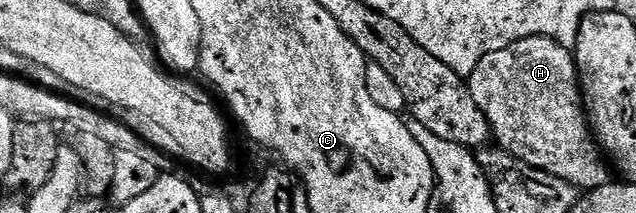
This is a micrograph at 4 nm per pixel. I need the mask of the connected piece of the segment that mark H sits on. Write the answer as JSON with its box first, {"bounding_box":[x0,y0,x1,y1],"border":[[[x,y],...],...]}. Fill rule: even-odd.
{"bounding_box":[467,36,610,192],"border":[[[531,36],[507,48],[499,48],[499,52],[483,56],[475,72],[468,75],[467,81],[475,104],[479,104],[483,116],[487,116],[492,141],[500,149],[531,164],[531,168],[539,168],[543,172],[551,172],[551,176],[559,176],[559,180],[567,180],[567,184],[577,187],[581,192],[606,186],[610,182],[610,167],[593,136],[583,105],[581,83],[577,76],[577,60],[570,47],[543,36]]]}

